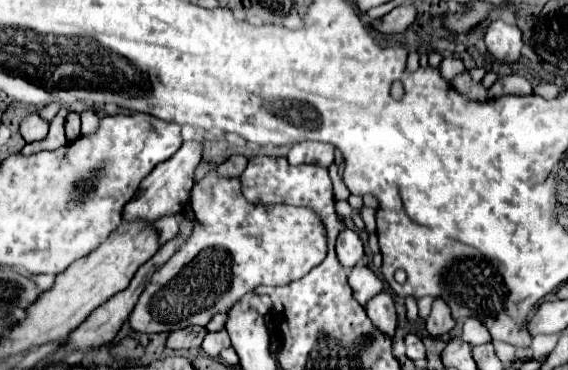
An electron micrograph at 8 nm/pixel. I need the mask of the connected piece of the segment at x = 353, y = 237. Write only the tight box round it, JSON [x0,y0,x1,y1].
[337,229,365,269]

